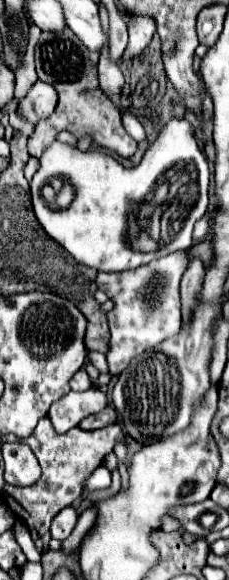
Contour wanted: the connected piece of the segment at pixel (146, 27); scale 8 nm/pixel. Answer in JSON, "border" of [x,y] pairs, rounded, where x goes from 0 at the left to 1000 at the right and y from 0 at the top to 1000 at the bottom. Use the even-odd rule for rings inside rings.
{"border":[[[590,29],[563,40],[563,78],[546,84],[546,98],[607,95],[659,71],[677,57],[677,36],[659,29]]]}

